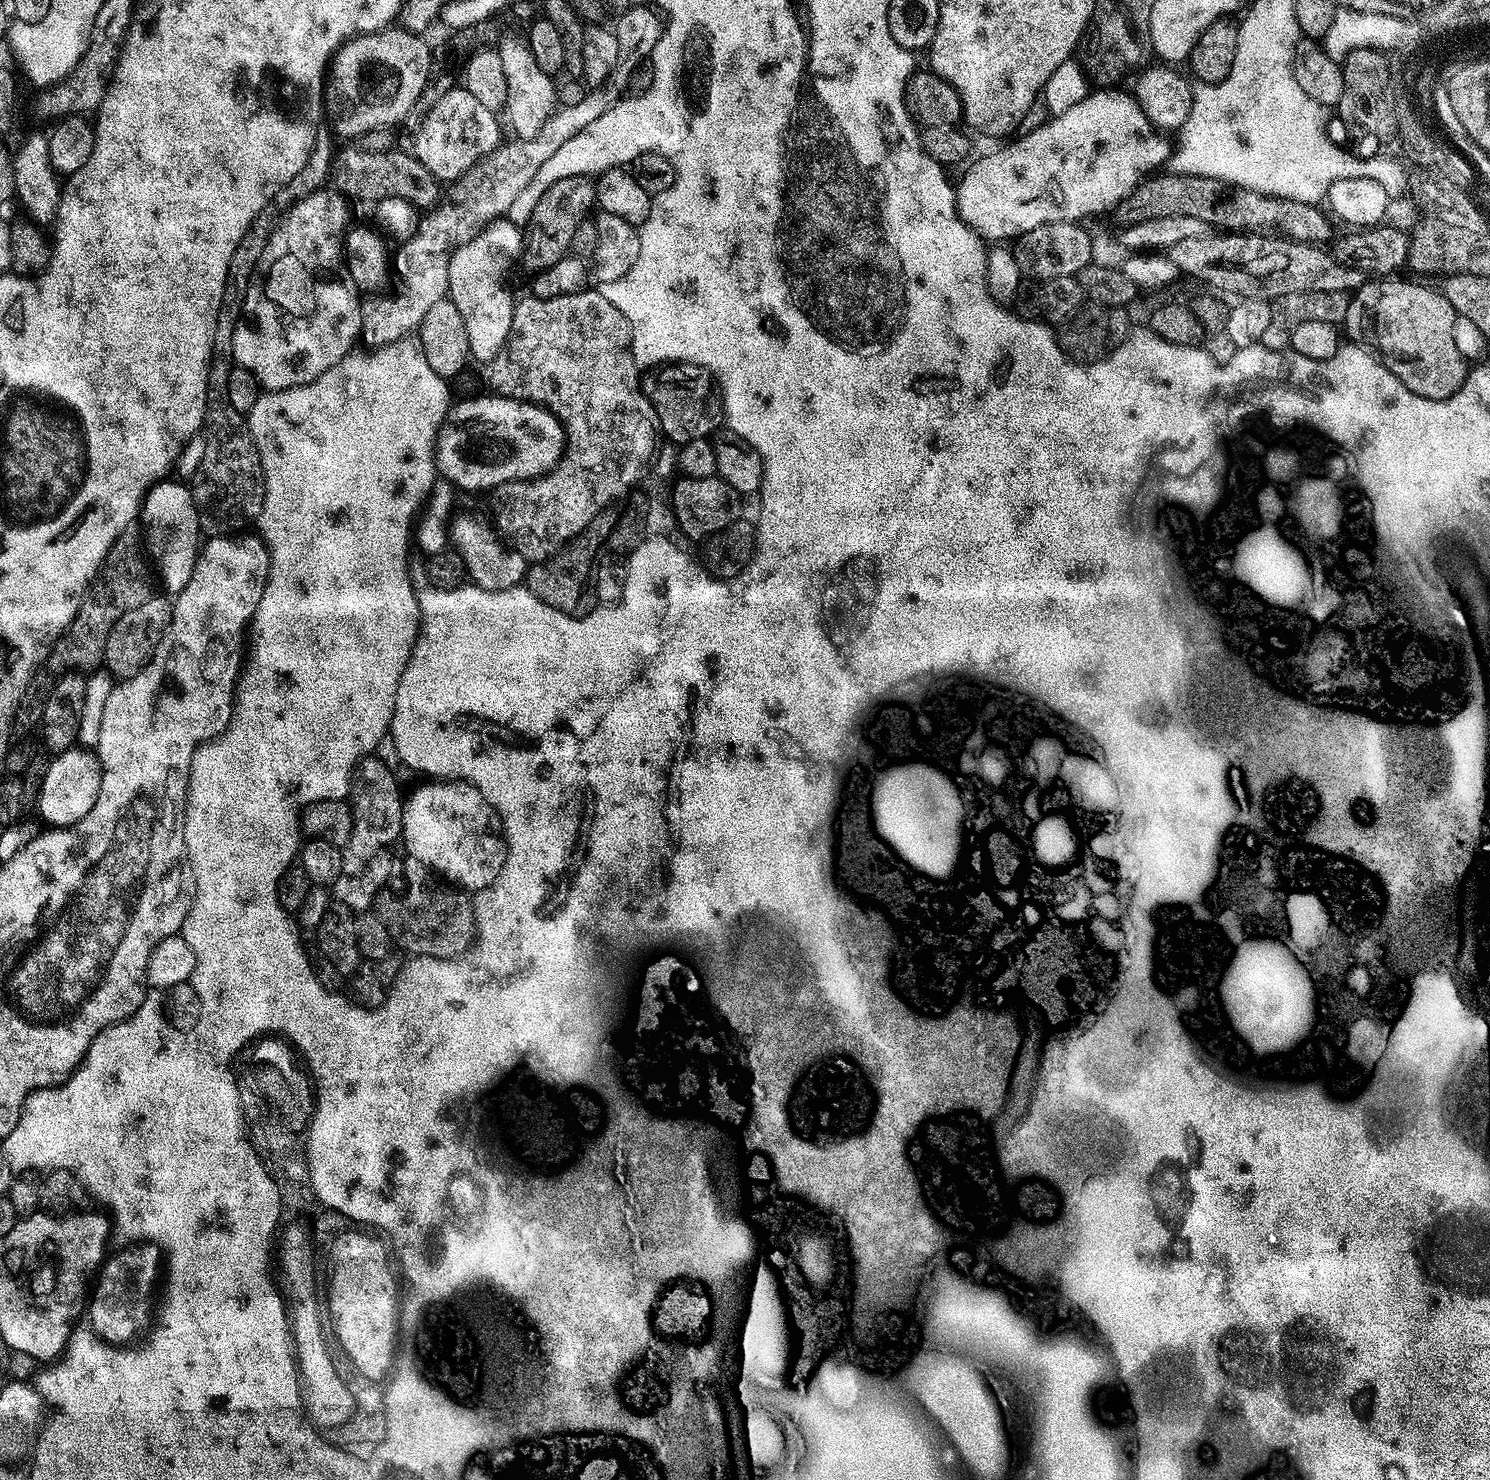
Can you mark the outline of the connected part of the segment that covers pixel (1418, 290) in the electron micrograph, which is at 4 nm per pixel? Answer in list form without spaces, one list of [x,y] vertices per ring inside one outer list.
[[[1368,278],[1355,289],[1350,304],[1364,315],[1366,323],[1372,327],[1375,351],[1384,365],[1401,380],[1408,389],[1422,398],[1445,400],[1454,395],[1469,374],[1470,364],[1458,350],[1454,342],[1454,322],[1457,315],[1451,300],[1439,287],[1419,284],[1416,280],[1396,280],[1398,278]]]

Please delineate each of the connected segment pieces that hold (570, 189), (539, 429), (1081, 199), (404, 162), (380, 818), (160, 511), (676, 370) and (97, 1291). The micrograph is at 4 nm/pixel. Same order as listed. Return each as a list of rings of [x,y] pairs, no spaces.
[[[587,175],[562,178],[554,182],[554,186],[550,186],[550,190],[538,198],[538,206],[534,206],[528,219],[523,233],[523,263],[528,263],[533,268],[532,272],[537,274],[569,255],[574,230],[578,230],[583,220],[589,219],[595,204],[596,185]]]
[[[487,394],[488,396],[476,396],[473,400],[460,400],[451,405],[448,410],[448,417],[440,425],[440,432],[436,436],[436,471],[457,489],[465,488],[468,492],[480,492],[497,488],[499,484],[514,482],[515,480],[535,480],[538,476],[545,476],[553,466],[560,460],[564,452],[564,428],[558,422],[558,418],[547,408],[542,408],[538,404],[529,404],[526,400],[511,400],[505,396]]]
[[[1108,86],[1103,90],[1089,91],[1070,110],[1053,115],[1047,124],[1025,131],[1021,140],[1013,139],[1008,142],[1013,144],[981,160],[973,159],[963,169],[965,172],[960,184],[955,185],[956,209],[962,222],[966,222],[966,226],[970,226],[985,241],[1008,242],[1026,230],[1034,230],[1034,226],[1059,220],[1080,222],[1085,219],[1083,216],[1094,216],[1106,208],[1113,209],[1124,200],[1141,180],[1157,169],[1154,167],[1167,159],[1170,144],[1160,136],[1152,136],[1153,125],[1148,123],[1135,95],[1131,91],[1120,90],[1119,87]]]
[[[359,146],[344,148],[332,157],[330,180],[345,197],[357,196],[360,200],[377,202],[386,198],[402,198],[417,206],[419,209],[428,210],[437,203],[438,192],[436,177],[422,166],[422,162],[411,151],[393,150],[386,153],[367,153]]]
[[[376,755],[364,757],[356,770],[352,774],[352,783],[350,785],[350,807],[352,809],[352,833],[350,838],[342,846],[342,870],[345,876],[353,876],[362,870],[362,866],[366,864],[375,852],[387,849],[388,844],[392,844],[401,839],[400,835],[400,819],[402,818],[402,810],[404,802],[402,799],[402,791],[400,792],[400,784],[396,781],[397,773],[385,766]]]
[[[159,481],[149,489],[144,497],[140,516],[146,526],[144,536],[147,551],[155,565],[156,562],[158,564],[156,568],[159,577],[161,574],[165,586],[169,589],[166,590],[175,594],[190,582],[190,575],[193,574],[202,544],[202,533],[191,489],[185,483],[170,481]]]
[[[665,362],[643,373],[642,387],[646,398],[654,406],[656,422],[661,433],[679,446],[694,438],[708,438],[721,427],[725,419],[721,393],[711,372],[696,364]]]
[[[147,1242],[137,1243],[135,1246],[124,1246],[121,1252],[116,1252],[107,1257],[98,1269],[98,1275],[90,1288],[90,1299],[86,1304],[86,1320],[91,1331],[99,1339],[105,1340],[107,1344],[124,1346],[128,1340],[140,1328],[140,1323],[144,1320],[144,1315],[148,1312],[148,1296],[144,1293],[144,1287],[156,1276],[156,1256],[158,1260],[158,1249],[156,1245]]]

